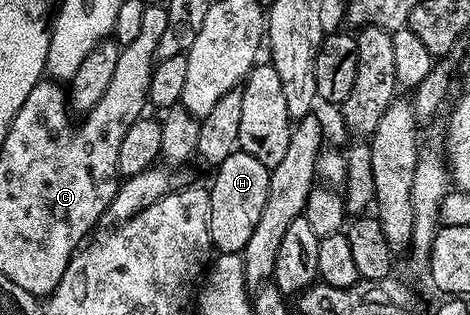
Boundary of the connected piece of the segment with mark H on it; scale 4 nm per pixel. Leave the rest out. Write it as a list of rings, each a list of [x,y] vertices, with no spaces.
[[[236,150],[226,161],[215,168],[216,175],[210,182],[210,213],[208,228],[213,248],[217,252],[234,254],[243,252],[246,241],[254,233],[254,225],[258,225],[258,217],[262,217],[262,209],[266,205],[266,189],[270,168],[262,165],[262,161],[254,161],[254,157],[245,151]]]

